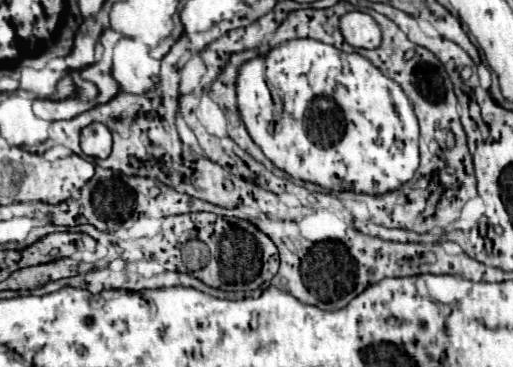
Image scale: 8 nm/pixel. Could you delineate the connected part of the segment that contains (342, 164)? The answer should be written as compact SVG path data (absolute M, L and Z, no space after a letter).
M310 37L290 39L286 43L280 43L278 47L270 49L264 57L256 57L256 59L242 63L242 67L238 69L238 79L236 79L236 105L238 105L240 117L246 125L246 131L250 133L254 143L262 149L262 153L278 169L286 171L294 179L310 181L310 183L316 183L316 185L320 185L324 189L332 189L332 191L356 191L356 193L382 195L382 193L394 191L400 185L404 185L406 181L410 181L416 167L418 167L418 121L416 121L416 115L410 107L408 97L404 95L402 87L394 79L382 75L382 71L378 71L378 67L374 67L360 53L344 53L344 51L336 49L334 45L326 45L326 43L310 39Z

